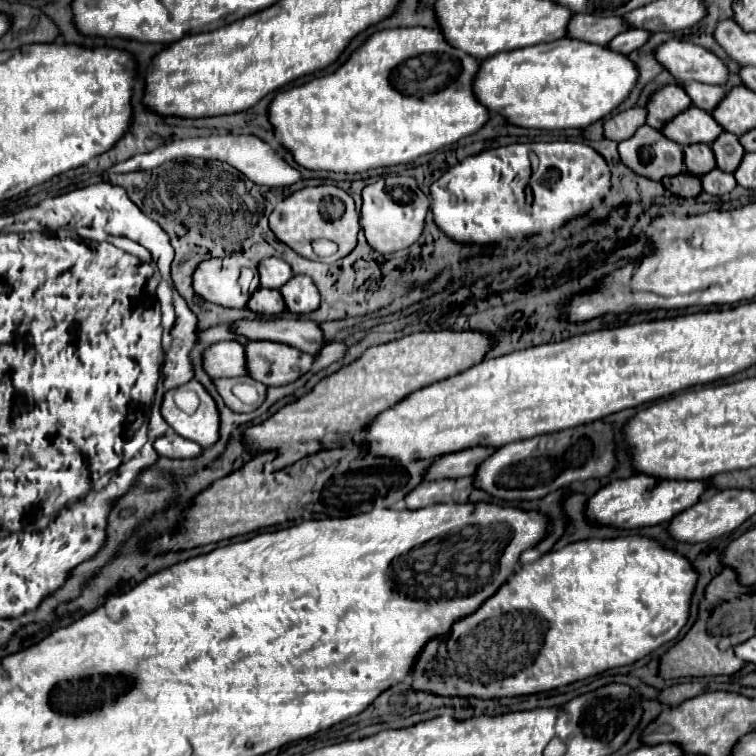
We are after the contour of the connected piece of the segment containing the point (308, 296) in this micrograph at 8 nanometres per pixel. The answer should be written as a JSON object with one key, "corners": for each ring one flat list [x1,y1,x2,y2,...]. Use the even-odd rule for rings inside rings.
{"corners":[[295,275,289,283,285,283,281,289,281,295,285,299,285,305,295,315,313,313,319,309,319,291,313,285,313,281,305,275]]}

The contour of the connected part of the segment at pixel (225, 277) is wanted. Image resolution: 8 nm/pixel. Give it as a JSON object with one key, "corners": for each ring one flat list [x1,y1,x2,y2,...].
{"corners":[[237,255,203,261,193,273,195,293,201,295,205,301,217,303,221,307,235,307,235,309,247,307,251,293,249,295,241,293,237,283,239,267,243,263,245,259]]}

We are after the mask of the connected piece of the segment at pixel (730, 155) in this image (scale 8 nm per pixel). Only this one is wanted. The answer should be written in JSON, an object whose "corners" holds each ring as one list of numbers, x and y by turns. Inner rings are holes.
{"corners":[[721,133,721,135,713,141,711,149,713,149,713,153,715,153,717,167,719,167,721,171,725,171,725,173,733,173,733,171,739,167,743,155,745,155,745,149,741,147,739,139,737,139,733,133]]}

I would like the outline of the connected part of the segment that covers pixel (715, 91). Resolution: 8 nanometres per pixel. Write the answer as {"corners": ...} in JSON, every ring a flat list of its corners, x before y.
{"corners":[[685,83,683,87,685,87,687,95,691,97,693,105,703,111,709,111,709,113,721,103,721,99,727,93,719,85,705,85,705,83]]}

